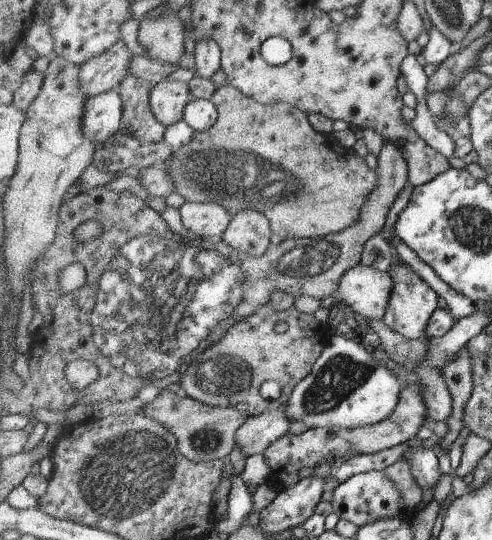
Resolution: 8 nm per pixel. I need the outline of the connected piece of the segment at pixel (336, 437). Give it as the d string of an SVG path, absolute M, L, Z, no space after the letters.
M417 382L409 383L403 389L401 399L395 406L393 413L382 422L355 429L343 429L336 427L309 428L299 435L285 434L267 447L263 453L265 463L269 468L268 482L274 486L274 491L291 488L299 478L299 471L303 468L319 467L325 461L336 461L337 465L342 462L349 462L351 458L359 455L367 455L389 449L393 445L405 443L416 437L419 427L426 425L427 406L423 403L423 389Z

